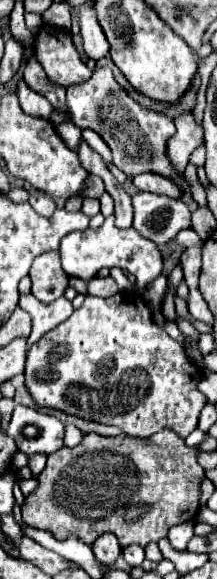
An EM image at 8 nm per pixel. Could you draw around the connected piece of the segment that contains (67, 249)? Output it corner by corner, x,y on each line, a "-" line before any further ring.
112,213
106,218
106,223
102,225
100,231
72,231
60,241
60,257
62,257
62,269
72,275
80,277
84,281
92,279
102,267
120,267
126,273
132,273
136,277
136,283
140,287
146,287
152,283
160,271
162,271
162,253
152,239
140,235
134,227
128,229
118,229
115,226
115,215

